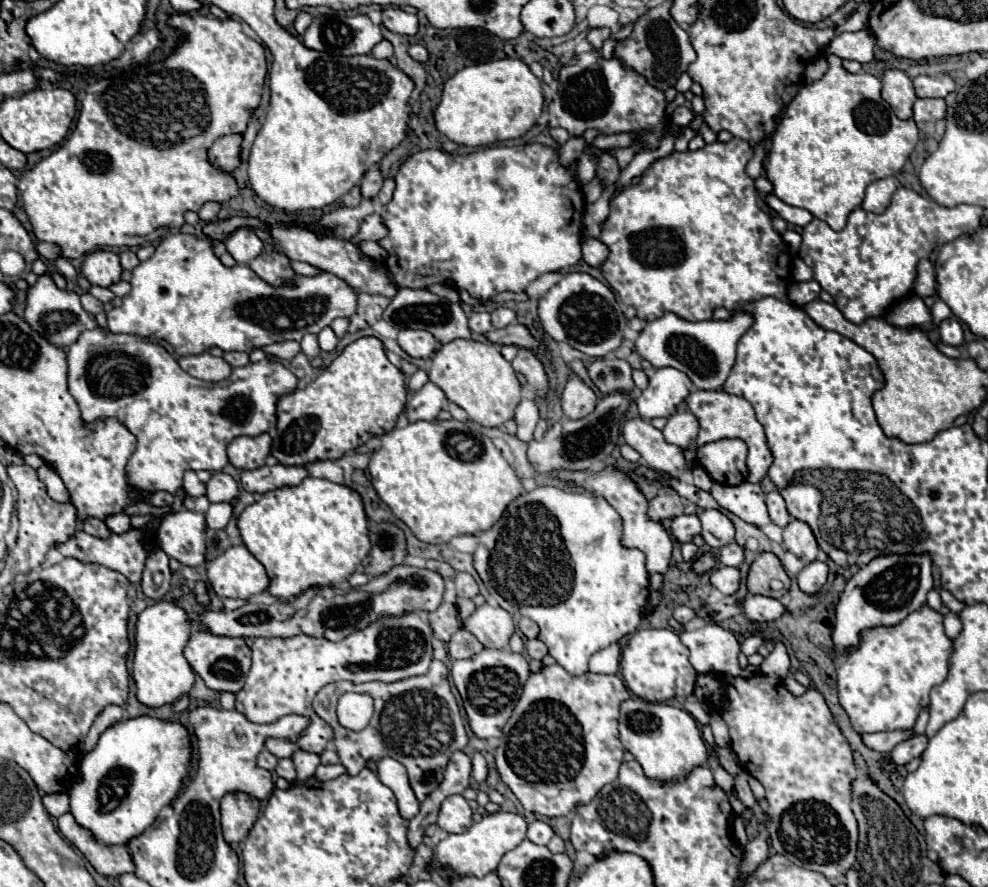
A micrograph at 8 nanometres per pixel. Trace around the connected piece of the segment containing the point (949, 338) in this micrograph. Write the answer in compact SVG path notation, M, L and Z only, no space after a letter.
M956 317L944 319L944 321L940 323L940 339L942 339L942 343L952 345L952 347L960 347L960 345L962 345L964 333L962 333L962 325L958 323Z

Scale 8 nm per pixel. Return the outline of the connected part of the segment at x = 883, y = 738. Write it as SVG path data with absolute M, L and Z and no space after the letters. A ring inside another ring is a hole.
M890 731L890 733L864 733L860 735L864 745L874 751L892 751L900 741L910 737L910 731Z

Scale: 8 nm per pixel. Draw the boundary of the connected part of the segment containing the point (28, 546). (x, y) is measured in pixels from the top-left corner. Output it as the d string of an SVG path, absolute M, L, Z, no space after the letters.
M8 465L8 475L18 489L18 519L20 519L20 535L14 551L8 557L14 557L14 577L18 573L28 573L36 565L44 563L48 549L54 545L62 545L76 531L76 509L70 503L58 503L48 497L46 485L36 477L36 471L28 465Z

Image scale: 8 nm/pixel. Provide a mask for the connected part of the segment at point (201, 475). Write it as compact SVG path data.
M186 471L184 473L184 491L192 497L206 495L206 483L212 477L210 471Z

